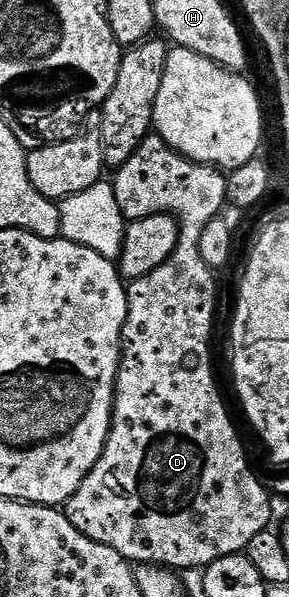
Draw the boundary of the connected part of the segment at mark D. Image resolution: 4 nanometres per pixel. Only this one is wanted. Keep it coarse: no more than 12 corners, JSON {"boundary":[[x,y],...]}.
{"boundary":[[150,136],[112,175],[175,252],[128,283],[103,456],[63,513],[177,572],[270,529],[213,375],[199,240],[226,175]]}

